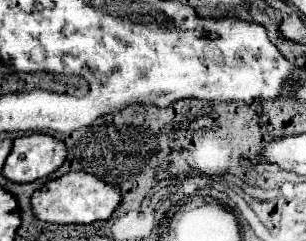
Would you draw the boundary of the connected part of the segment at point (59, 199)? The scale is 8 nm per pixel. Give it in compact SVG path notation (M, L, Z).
M83 172L63 174L61 178L49 180L31 196L31 208L35 218L51 224L91 224L97 220L107 220L117 208L117 204L119 204L119 190Z

